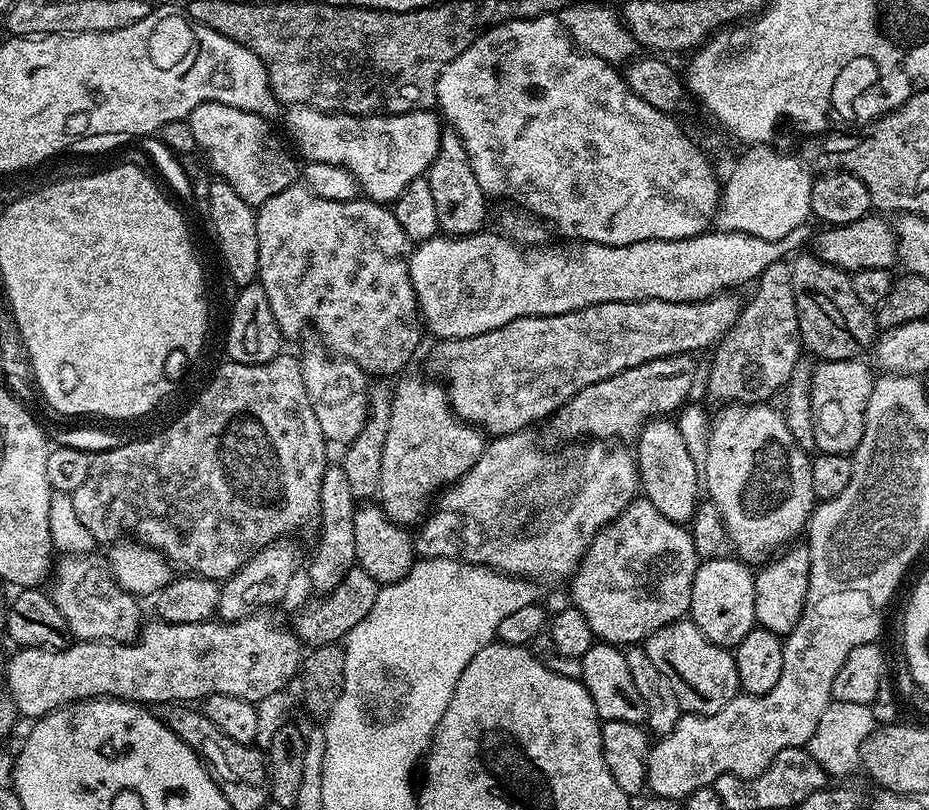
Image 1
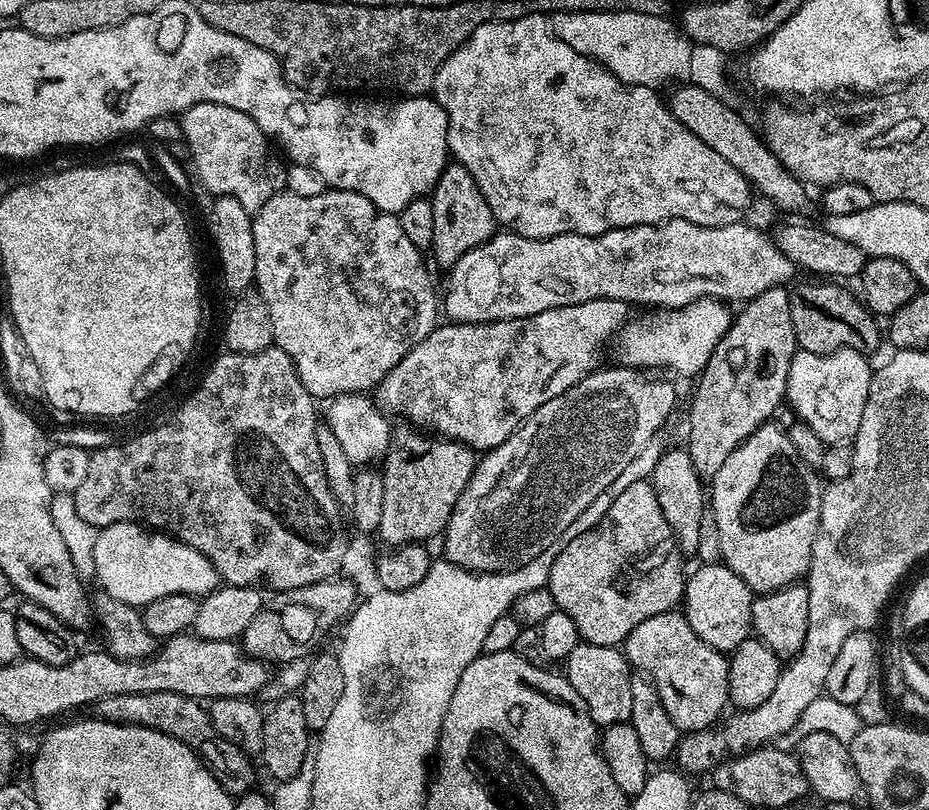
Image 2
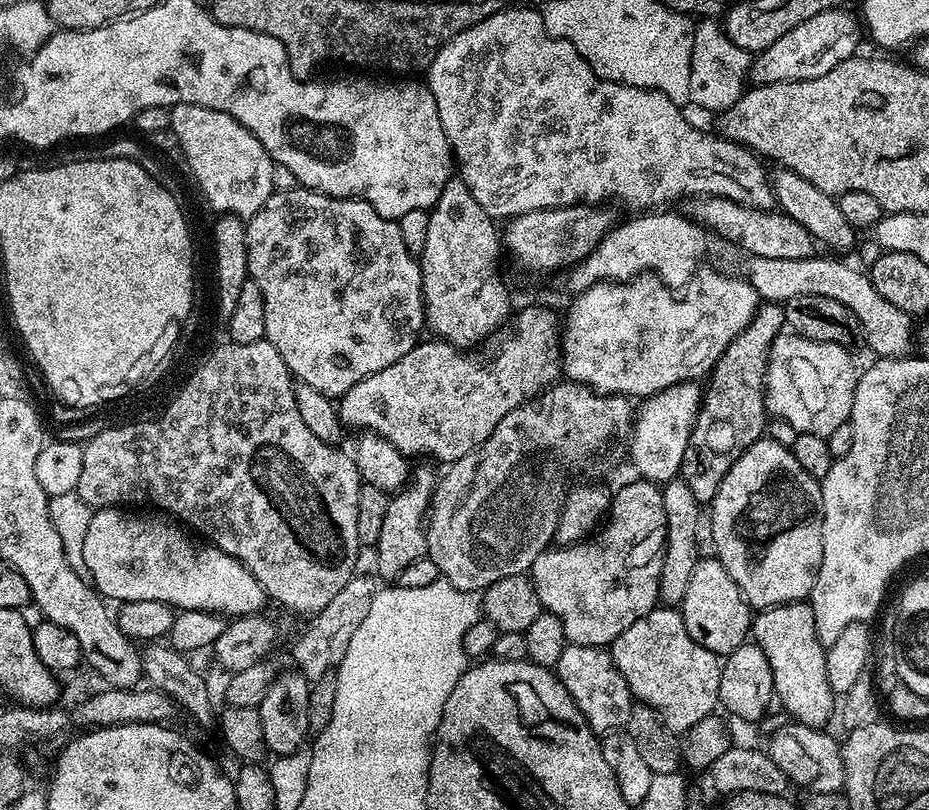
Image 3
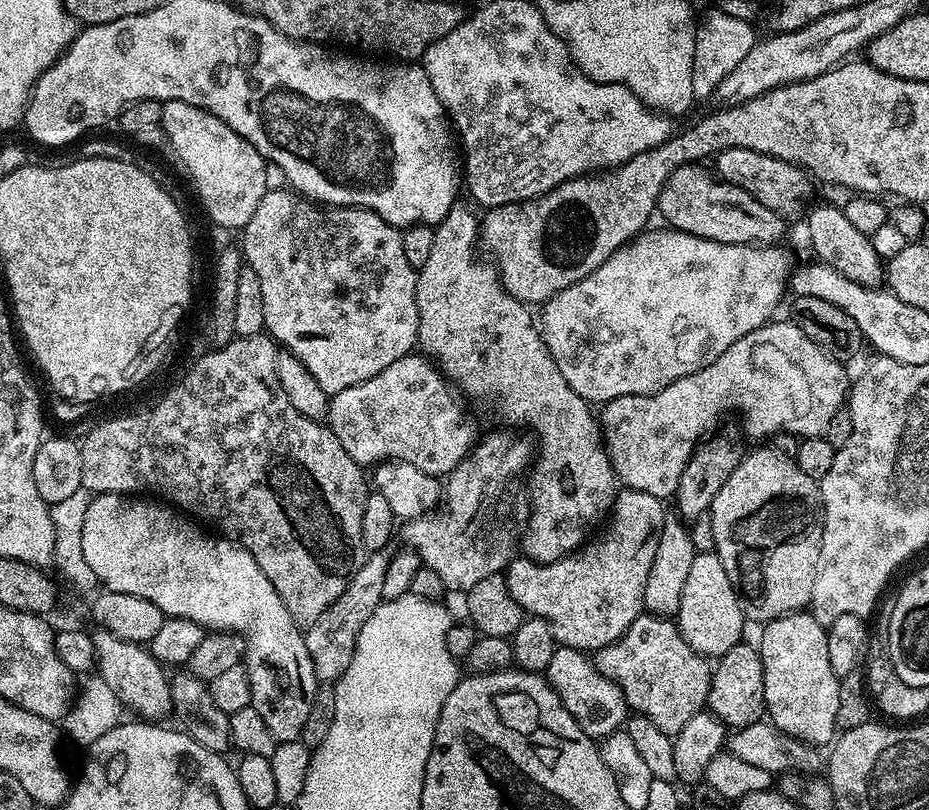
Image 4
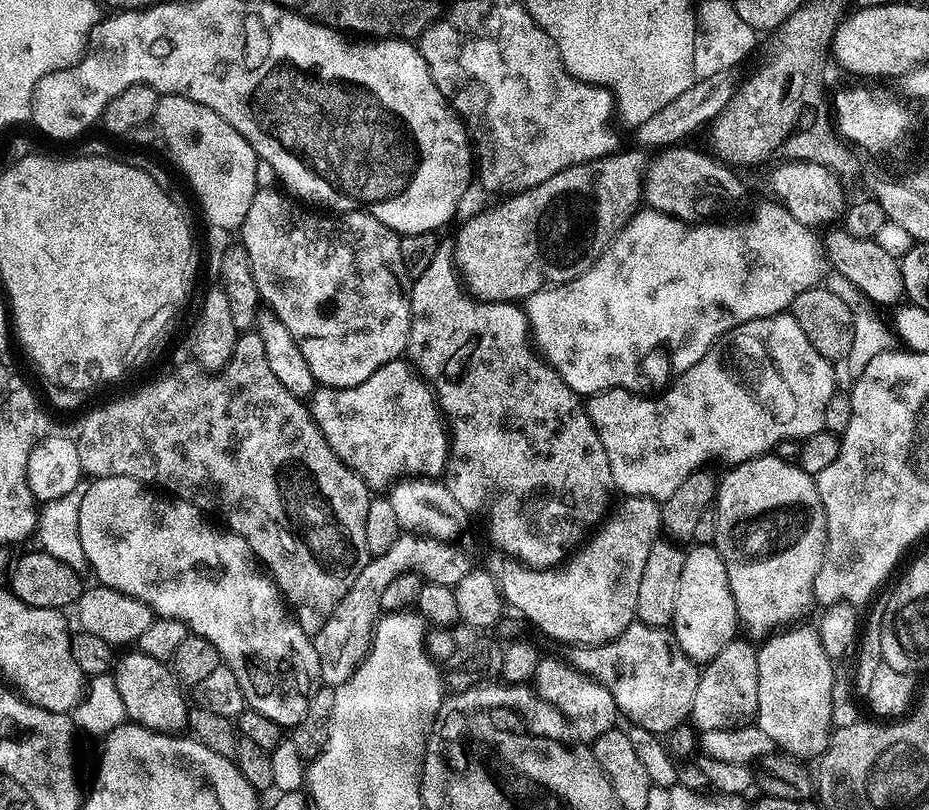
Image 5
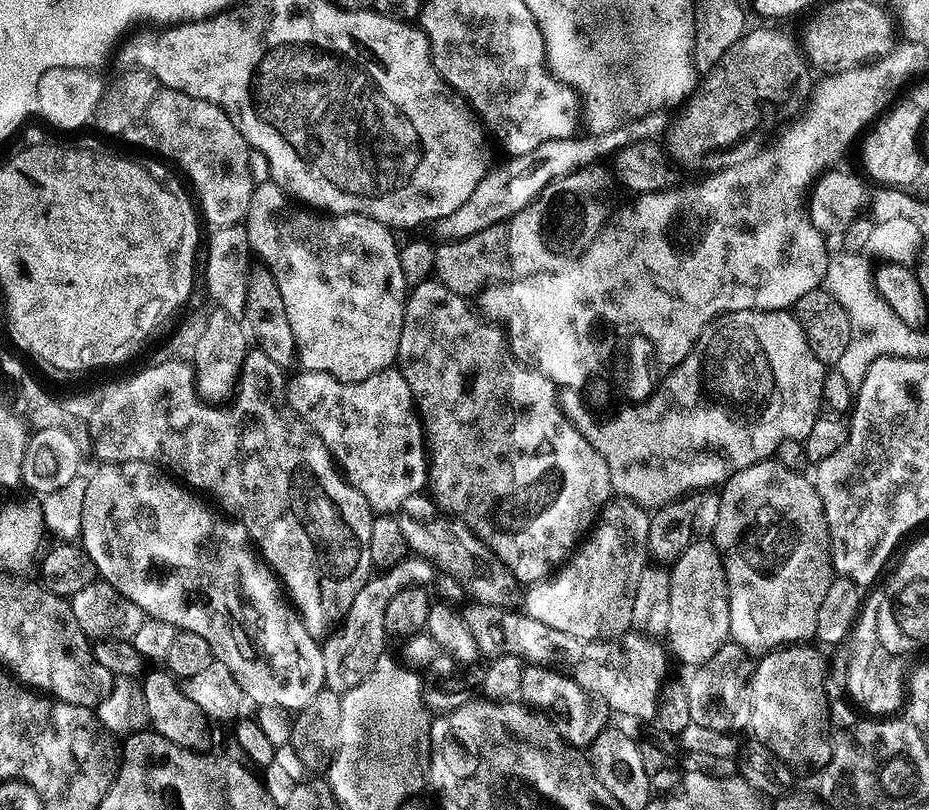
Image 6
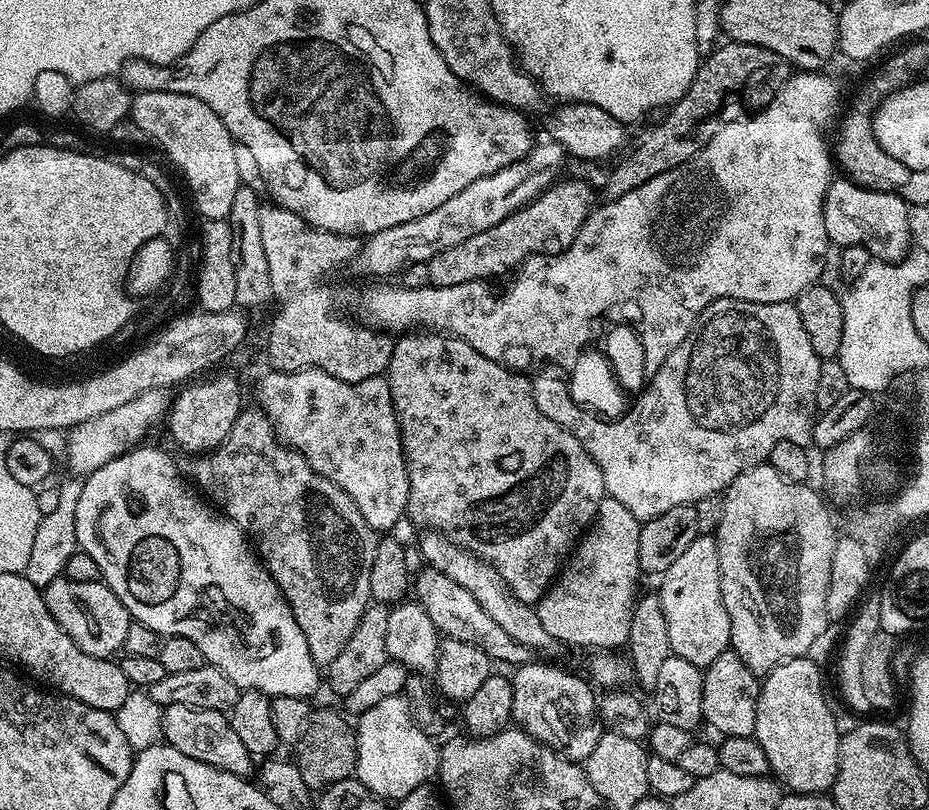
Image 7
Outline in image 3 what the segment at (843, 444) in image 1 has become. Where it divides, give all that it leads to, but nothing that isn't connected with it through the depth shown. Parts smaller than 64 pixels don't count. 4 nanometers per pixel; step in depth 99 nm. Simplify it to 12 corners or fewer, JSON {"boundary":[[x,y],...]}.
{"boundary":[[772,341],[769,417],[825,438],[852,419],[853,353]]}

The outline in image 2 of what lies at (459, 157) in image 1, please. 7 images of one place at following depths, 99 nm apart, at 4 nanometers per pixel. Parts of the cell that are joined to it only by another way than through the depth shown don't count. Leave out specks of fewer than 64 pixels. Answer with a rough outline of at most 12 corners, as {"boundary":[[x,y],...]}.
{"boundary":[[450,162],[435,184],[430,255],[451,266],[497,231],[473,175]]}

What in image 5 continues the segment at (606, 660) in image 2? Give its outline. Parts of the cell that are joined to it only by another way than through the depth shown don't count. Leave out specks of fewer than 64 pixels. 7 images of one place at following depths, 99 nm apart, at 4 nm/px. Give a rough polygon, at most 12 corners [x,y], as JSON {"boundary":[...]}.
{"boundary":[[540,659],[534,690],[582,741],[617,723],[610,690],[567,659]]}

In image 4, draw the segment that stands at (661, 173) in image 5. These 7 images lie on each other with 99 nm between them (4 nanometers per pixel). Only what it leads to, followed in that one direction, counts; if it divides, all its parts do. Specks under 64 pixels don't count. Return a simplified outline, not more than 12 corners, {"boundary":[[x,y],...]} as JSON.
{"boundary":[[690,163],[662,186],[667,227],[776,246],[785,217]]}

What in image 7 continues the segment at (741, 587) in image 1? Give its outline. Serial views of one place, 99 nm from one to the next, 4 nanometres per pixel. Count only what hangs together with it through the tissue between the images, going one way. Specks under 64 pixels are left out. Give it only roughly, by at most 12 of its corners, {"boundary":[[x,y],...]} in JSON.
{"boundary":[[715,535],[659,577],[671,655],[729,651]]}

